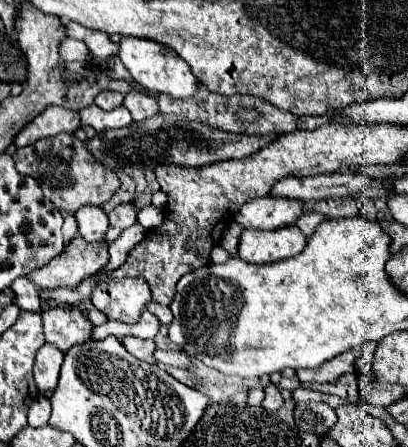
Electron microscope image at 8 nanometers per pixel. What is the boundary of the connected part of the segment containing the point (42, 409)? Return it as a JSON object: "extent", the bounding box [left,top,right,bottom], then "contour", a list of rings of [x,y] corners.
{"extent":[28,396,50,428],"contour":[[[42,396],[37,397],[28,412],[28,425],[34,428],[46,425],[49,421],[50,413],[50,401]]]}

